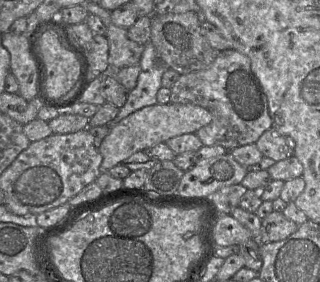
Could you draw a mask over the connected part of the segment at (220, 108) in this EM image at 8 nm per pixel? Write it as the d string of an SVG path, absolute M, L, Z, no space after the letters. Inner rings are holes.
M232 48L221 51L206 69L179 75L170 90L171 103L196 104L206 108L212 114L212 121L195 133L205 146L219 145L230 151L239 146L256 143L259 137L272 127L267 98L259 80L252 73L249 57Z

